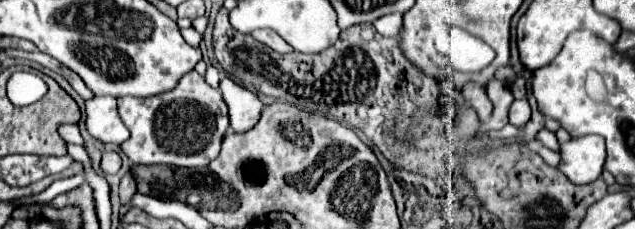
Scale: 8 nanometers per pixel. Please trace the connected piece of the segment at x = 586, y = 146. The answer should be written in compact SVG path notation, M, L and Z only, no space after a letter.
M581 136L561 144L559 170L573 184L591 184L603 172L605 140L601 136Z

